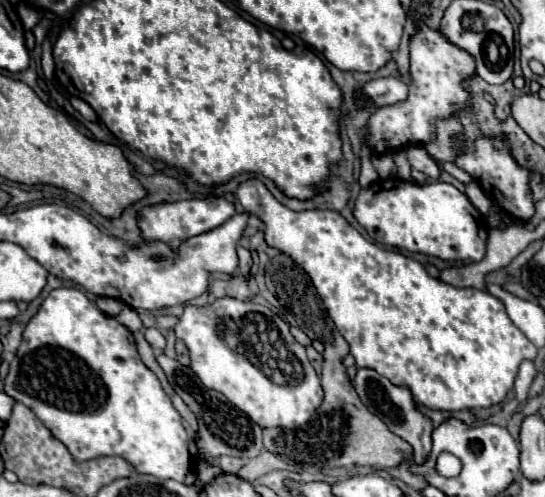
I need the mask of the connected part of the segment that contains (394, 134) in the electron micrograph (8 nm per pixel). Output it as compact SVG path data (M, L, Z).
M422 20L410 38L408 100L390 108L378 108L362 132L362 144L366 144L374 156L392 156L410 146L436 142L436 120L446 120L472 108L472 96L464 82L474 76L474 66L472 54L460 50L460 46L452 46L444 34Z

